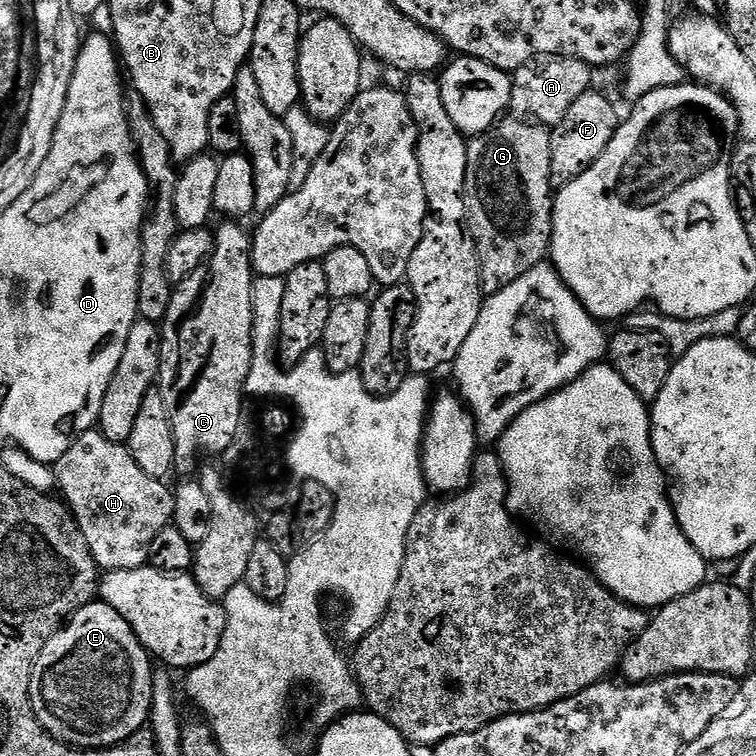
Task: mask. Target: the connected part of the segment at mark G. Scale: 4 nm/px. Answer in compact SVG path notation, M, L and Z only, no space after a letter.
M523 118L508 119L497 120L490 130L468 140L464 205L480 259L482 288L488 294L545 263L552 247L551 131Z

